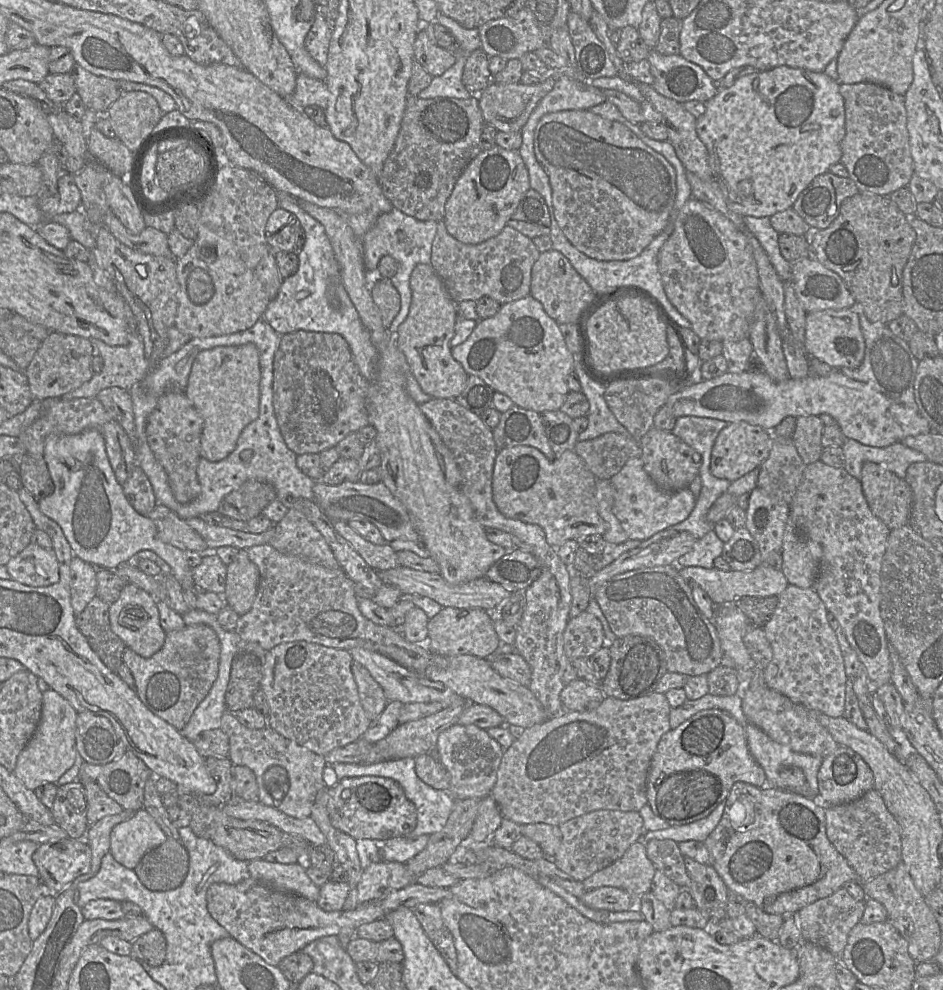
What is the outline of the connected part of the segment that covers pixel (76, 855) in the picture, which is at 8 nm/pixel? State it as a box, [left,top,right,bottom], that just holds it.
[32,837,92,895]

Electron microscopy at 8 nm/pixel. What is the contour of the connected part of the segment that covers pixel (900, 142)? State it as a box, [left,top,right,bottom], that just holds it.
[840,83,914,196]

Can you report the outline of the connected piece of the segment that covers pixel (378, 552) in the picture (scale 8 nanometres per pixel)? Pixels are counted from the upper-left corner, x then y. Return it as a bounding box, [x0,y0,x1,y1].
[333,520,399,571]

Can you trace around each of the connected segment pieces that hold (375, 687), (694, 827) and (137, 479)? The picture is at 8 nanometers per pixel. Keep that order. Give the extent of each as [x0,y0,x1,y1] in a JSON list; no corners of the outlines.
[[351,661,388,722],[642,802,726,843],[122,464,156,516]]

